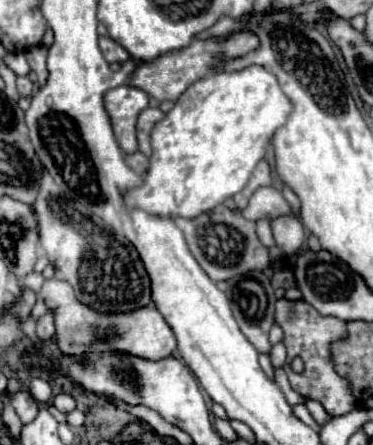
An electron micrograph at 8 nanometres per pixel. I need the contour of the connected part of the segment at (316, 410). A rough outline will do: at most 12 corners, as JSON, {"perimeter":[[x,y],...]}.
{"perimeter":[[313,399],[305,401],[317,423],[325,423],[331,415],[325,413],[321,403]]}

